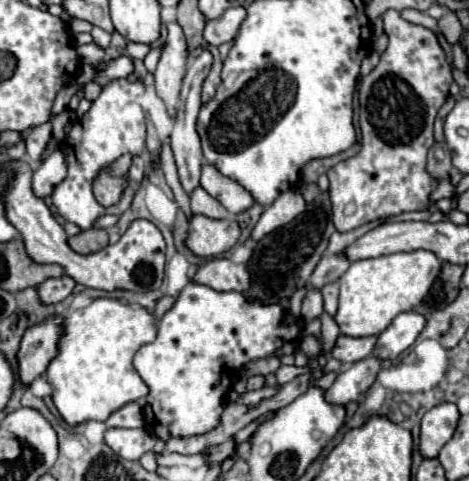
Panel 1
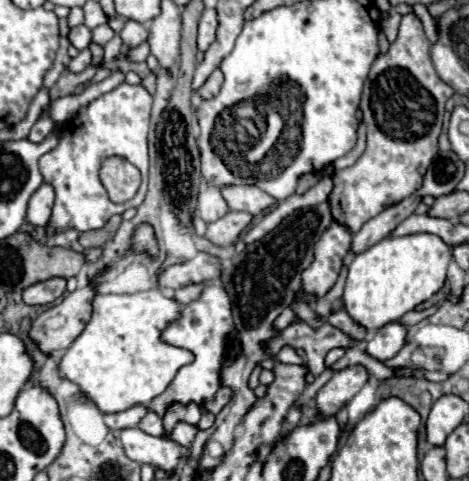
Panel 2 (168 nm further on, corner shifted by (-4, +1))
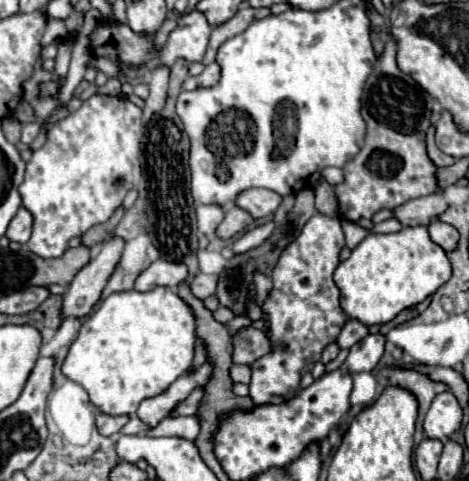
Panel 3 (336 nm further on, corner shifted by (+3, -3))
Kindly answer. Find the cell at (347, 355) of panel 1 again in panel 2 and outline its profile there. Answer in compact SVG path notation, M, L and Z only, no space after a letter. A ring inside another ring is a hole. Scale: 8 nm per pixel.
M292 322L280 334L272 336L268 344L264 342L262 348L270 356L276 356L285 345L302 349L308 354L308 370L314 376L320 376L326 369L324 362L326 352L337 347L348 349L355 343L355 340L348 338L346 334L328 322L324 322L320 328L308 326L304 322Z

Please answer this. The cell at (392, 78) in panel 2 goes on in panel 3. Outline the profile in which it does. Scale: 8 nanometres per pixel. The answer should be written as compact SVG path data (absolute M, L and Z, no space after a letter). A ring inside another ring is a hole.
M389 34L389 42L385 44L383 54L377 58L371 76L365 82L363 96L361 96L361 116L367 124L365 146L361 152L343 166L345 180L333 186L337 200L339 200L339 216L349 222L359 222L359 218L373 218L383 208L397 208L407 200L433 194L437 192L435 184L435 164L429 160L425 150L425 132L431 126L431 112L433 112L433 96L425 92L409 74L401 72L397 66L397 42Z

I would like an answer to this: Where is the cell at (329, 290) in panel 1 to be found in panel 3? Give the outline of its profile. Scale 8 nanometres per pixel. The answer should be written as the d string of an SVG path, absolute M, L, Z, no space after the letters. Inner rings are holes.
M347 320L341 334L337 336L337 344L339 344L339 348L349 350L353 344L363 340L367 334L369 334L369 330L367 330L365 324L361 324L357 320Z

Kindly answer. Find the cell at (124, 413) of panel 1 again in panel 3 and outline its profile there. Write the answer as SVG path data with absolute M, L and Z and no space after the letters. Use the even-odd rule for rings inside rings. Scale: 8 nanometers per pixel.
M97 414L95 416L97 420L97 428L103 436L111 436L111 434L117 434L127 422L129 422L129 416L107 416L107 414Z

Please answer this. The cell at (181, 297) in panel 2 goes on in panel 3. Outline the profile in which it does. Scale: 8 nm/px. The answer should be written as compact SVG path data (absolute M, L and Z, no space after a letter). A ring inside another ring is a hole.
M197 274L189 282L189 288L191 288L193 296L197 296L199 300L205 300L205 298L213 296L215 294L215 286L217 286L217 276L207 276L207 274Z

